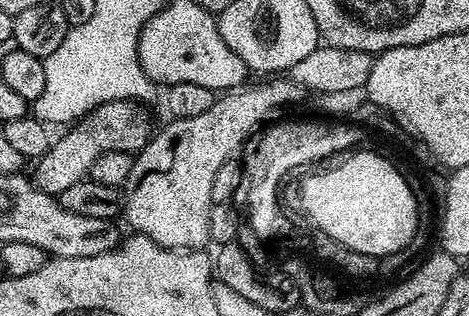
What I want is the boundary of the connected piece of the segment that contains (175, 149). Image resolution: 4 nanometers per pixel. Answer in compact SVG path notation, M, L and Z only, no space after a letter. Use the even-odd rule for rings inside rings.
M274 76L263 82L266 82L263 86L247 85L215 97L212 108L200 116L167 121L167 126L159 134L157 131L143 150L137 151L120 198L121 217L126 217L133 233L148 236L169 250L202 250L210 242L208 216L214 205L212 179L220 164L245 147L250 135L267 121L269 114L308 94L288 76Z

